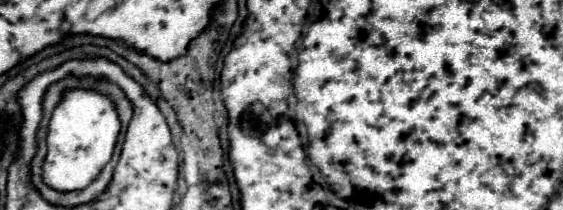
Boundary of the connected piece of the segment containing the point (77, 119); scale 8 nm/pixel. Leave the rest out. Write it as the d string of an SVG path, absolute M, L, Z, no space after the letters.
M68 91L54 109L48 125L48 157L44 161L44 177L62 177L62 191L90 185L110 161L118 133L120 121L110 97L96 91Z

